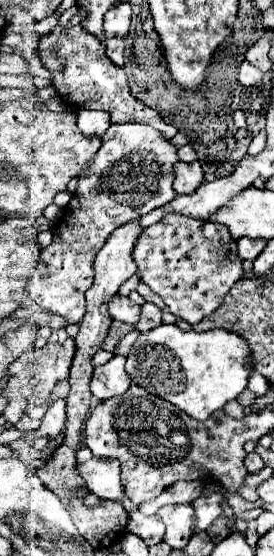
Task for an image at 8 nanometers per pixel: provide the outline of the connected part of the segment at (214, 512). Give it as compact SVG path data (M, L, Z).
M208 493L206 497L198 497L192 505L196 509L196 531L206 531L212 521L216 521L222 513L224 495L222 493Z

